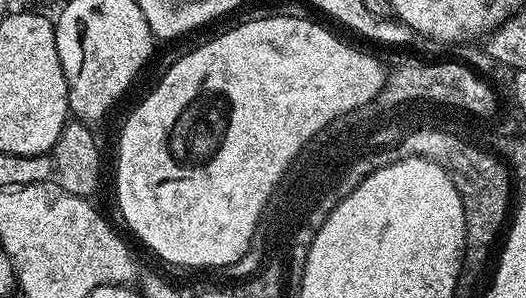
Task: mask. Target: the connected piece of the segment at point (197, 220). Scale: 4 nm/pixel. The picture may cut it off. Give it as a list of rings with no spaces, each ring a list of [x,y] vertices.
[[[261,17],[258,21],[245,21],[242,25],[237,25],[234,29],[229,29],[226,33],[221,33],[218,37],[213,37],[210,41],[205,41],[202,45],[194,47],[190,53],[185,53],[161,78],[157,81],[157,86],[138,103],[133,109],[133,114],[125,121],[125,126],[121,129],[121,138],[117,141],[117,209],[121,212],[121,217],[125,220],[125,225],[146,245],[147,248],[153,249],[153,253],[157,257],[162,257],[165,261],[170,261],[173,265],[186,265],[189,269],[209,269],[212,265],[226,267],[236,264],[245,253],[250,252],[251,242],[254,240],[249,236],[249,229],[259,229],[257,225],[257,209],[261,209],[261,205],[265,202],[265,193],[269,193],[269,189],[273,186],[273,181],[277,181],[277,173],[281,173],[281,169],[285,169],[285,161],[289,161],[289,157],[293,157],[293,153],[297,153],[297,145],[301,145],[301,141],[312,142],[318,136],[317,125],[325,125],[325,121],[329,121],[329,117],[334,117],[341,110],[354,110],[355,108],[366,108],[370,103],[376,102],[378,93],[385,88],[387,77],[385,78],[385,69],[372,57],[369,53],[364,53],[361,49],[356,49],[353,45],[348,45],[345,41],[340,41],[335,34],[329,29],[324,29],[321,25],[316,25],[313,21],[308,21],[305,17]]]

